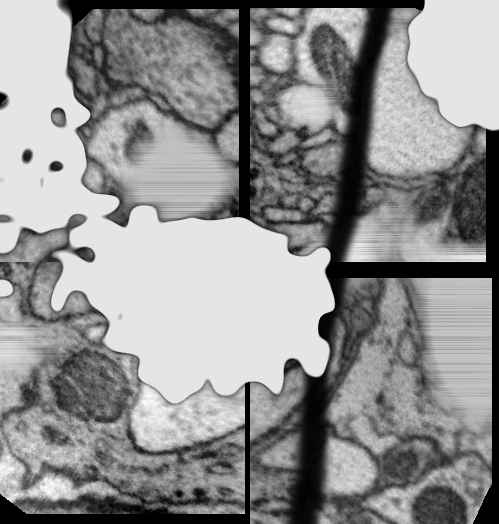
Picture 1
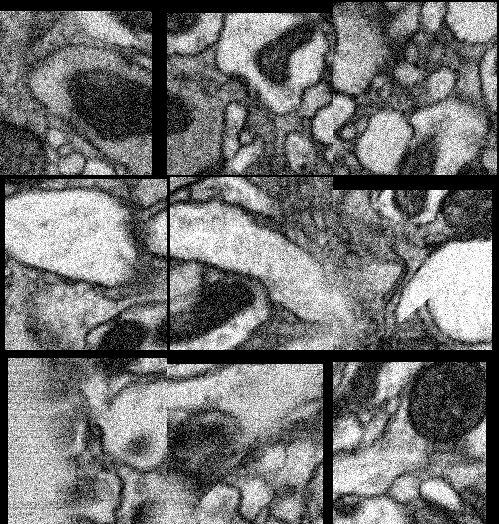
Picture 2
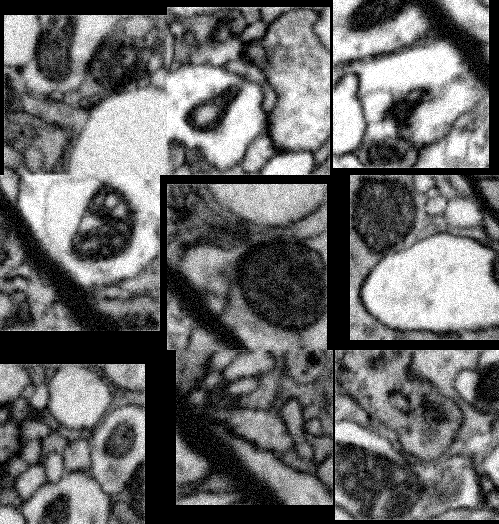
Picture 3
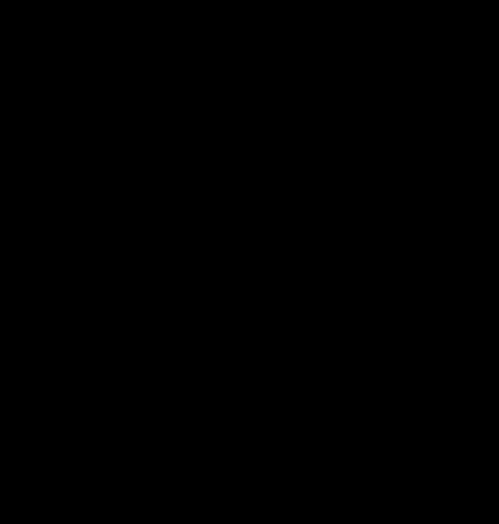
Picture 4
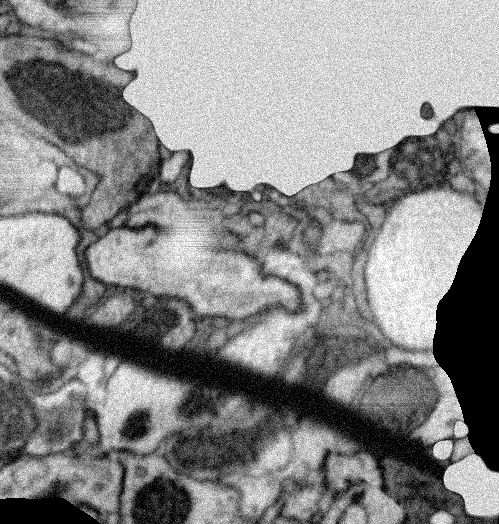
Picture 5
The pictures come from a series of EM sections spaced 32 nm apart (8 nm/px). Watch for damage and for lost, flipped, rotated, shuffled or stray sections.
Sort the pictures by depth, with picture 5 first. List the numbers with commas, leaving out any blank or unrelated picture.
5, 2, 3, 1

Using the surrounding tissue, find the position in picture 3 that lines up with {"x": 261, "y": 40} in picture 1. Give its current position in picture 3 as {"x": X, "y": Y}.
{"x": 34, "y": 463}

